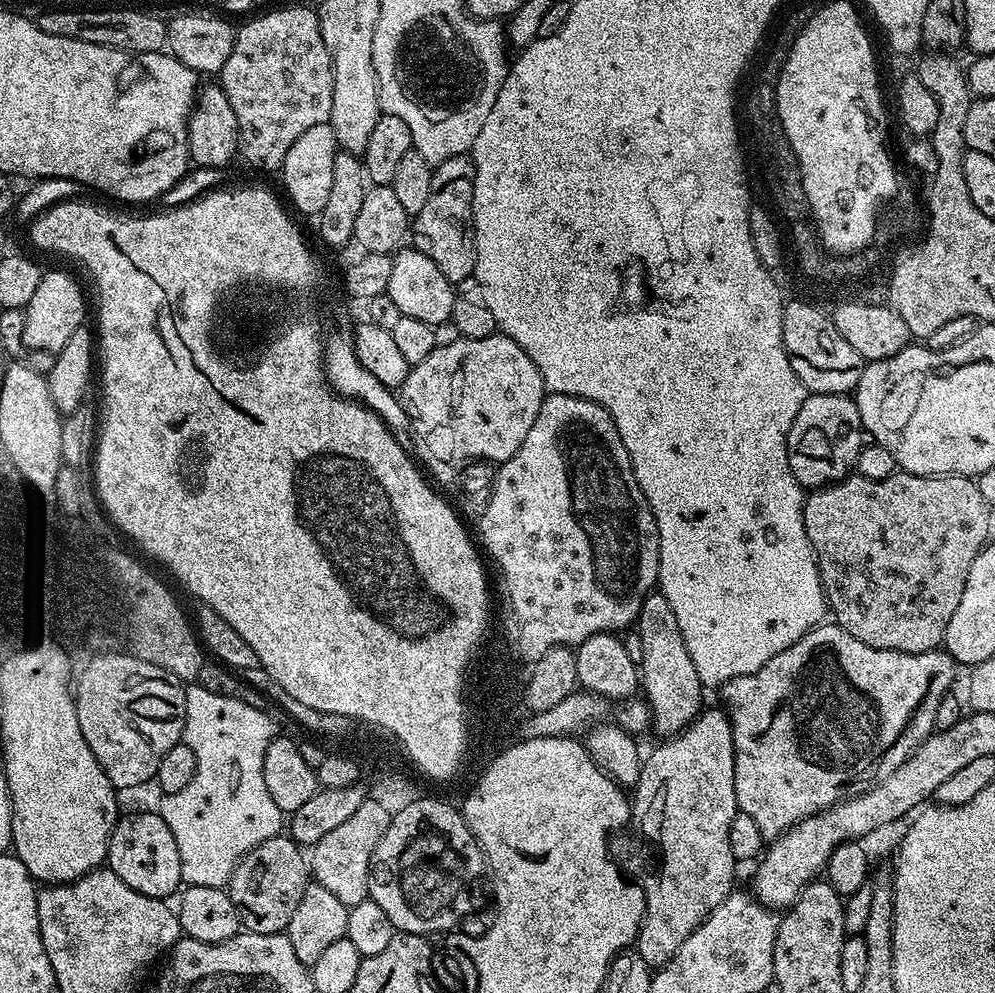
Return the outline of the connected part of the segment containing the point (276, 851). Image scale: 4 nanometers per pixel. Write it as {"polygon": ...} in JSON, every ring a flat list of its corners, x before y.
{"polygon":[[281,834,262,842,238,862,226,891,240,915,241,925,258,934,283,933,310,882,310,864,301,845,291,835]]}

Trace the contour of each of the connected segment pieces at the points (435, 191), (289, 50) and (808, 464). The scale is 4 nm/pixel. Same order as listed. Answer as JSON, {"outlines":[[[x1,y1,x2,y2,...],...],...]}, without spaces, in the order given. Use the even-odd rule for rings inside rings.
{"outlines":[[[471,155,455,156,446,158,446,162,435,165,430,178,430,198,422,205,422,210,411,217,410,220,410,244,417,248,446,278,453,286,462,283,464,279,474,276,476,270,476,235,472,233,472,203,474,202,474,166]],[[313,9,267,12,253,15,248,18,253,20,235,29,234,50,218,74,218,83,238,118,242,160,244,156,250,167,272,172,283,165,290,146,310,126,328,123,330,106,334,106,334,74,326,42,322,42,320,18]],[[817,392,805,395,802,410,798,410,798,418,794,418,794,426,790,426,788,431,788,461,792,477,805,490,823,488,825,484,835,484,836,481,843,480,855,469,856,459,865,440,866,433,860,426,858,406,851,395]]]}

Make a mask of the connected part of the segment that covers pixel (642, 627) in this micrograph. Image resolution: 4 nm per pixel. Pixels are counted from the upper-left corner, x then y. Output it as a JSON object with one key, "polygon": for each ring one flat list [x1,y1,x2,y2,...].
{"polygon":[[660,591,649,592,642,602,634,631,638,638,642,638,642,658,638,662,639,687,650,713,651,731,656,731,660,738,677,736,691,726,702,711,702,685,698,670,694,670,694,662,690,662,690,650,686,650,686,642,682,642,682,630,678,630,674,610]]}

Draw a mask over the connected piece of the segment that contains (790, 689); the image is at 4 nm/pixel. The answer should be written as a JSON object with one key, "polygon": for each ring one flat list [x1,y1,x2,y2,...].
{"polygon":[[834,622,817,624,801,640,794,642,794,646,786,646,786,650,782,650,782,654,774,654,774,658,770,658,770,662,766,662,766,666,762,666,762,670,734,678,719,689,718,695,724,699,722,707,728,713,728,721,732,723,734,794,736,795,737,809,750,814,750,818,754,818,758,830,762,830,765,841,771,842,808,816,837,803,840,796,838,792,842,786,864,773,875,761,883,759,882,750,896,738,896,734,900,732,900,728,904,726,906,718,916,708,916,704,922,698,926,698,928,688,932,686,932,690,938,690,946,682,955,685,958,680,956,671,958,671,956,661,943,650,923,652,917,656,898,650,878,650,874,646,866,646,866,642,858,642,858,638,854,638,854,634,846,634,846,630,842,630]]}

